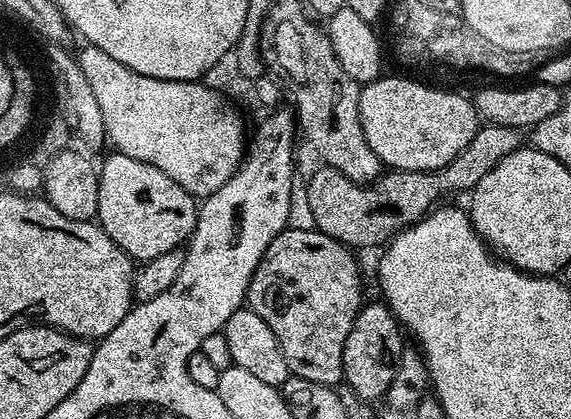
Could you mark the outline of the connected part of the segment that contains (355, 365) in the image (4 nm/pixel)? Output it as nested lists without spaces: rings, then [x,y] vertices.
[[[385,302],[378,304],[363,303],[356,314],[356,322],[352,322],[352,330],[348,330],[348,338],[344,342],[342,355],[342,378],[362,400],[378,402],[386,395],[392,378],[395,377],[404,347],[404,329],[392,310]]]

